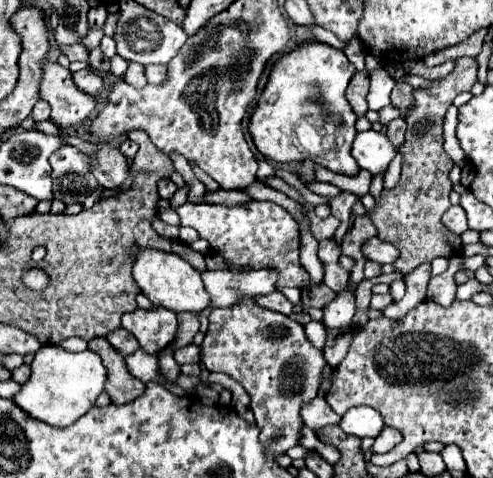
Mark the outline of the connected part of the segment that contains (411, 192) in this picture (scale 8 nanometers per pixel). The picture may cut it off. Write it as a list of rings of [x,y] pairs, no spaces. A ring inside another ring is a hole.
[[[464,56],[458,58],[456,68],[446,78],[424,90],[416,90],[414,110],[406,116],[406,142],[400,148],[400,152],[404,154],[402,176],[392,190],[382,190],[378,202],[370,210],[370,218],[378,230],[378,238],[390,242],[400,250],[400,256],[394,262],[394,270],[402,270],[402,274],[412,272],[420,264],[430,264],[438,256],[452,258],[462,254],[462,238],[458,234],[452,234],[440,222],[442,214],[450,206],[448,194],[452,190],[452,184],[448,180],[448,172],[454,166],[454,162],[442,148],[442,122],[452,100],[460,92],[470,90],[476,82],[476,70],[476,60]]]

